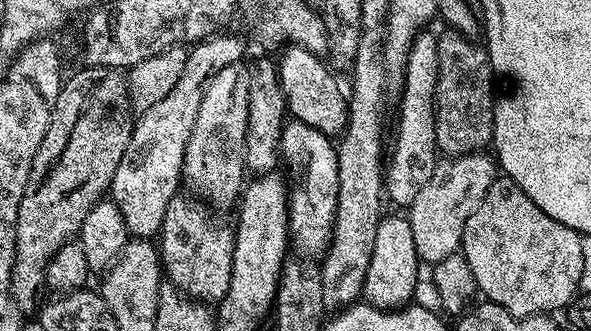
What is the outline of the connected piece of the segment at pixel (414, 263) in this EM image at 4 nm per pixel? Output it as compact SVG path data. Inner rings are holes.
M385 215L374 237L374 254L370 254L370 270L366 270L366 282L362 293L363 303L371 308L399 310L413 299L417 281L421 279L422 261L414 246L414 230L407 215Z

